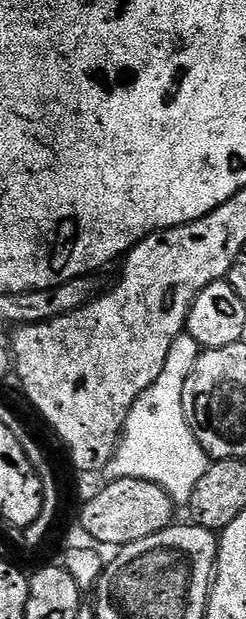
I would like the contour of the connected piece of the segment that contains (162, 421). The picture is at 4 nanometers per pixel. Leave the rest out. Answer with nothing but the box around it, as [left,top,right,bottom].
[107,335,210,503]

